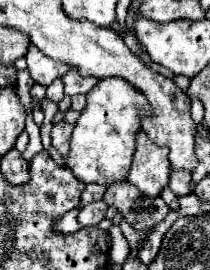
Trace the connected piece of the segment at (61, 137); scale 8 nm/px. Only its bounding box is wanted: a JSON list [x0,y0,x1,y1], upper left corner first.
[52,120,72,156]

